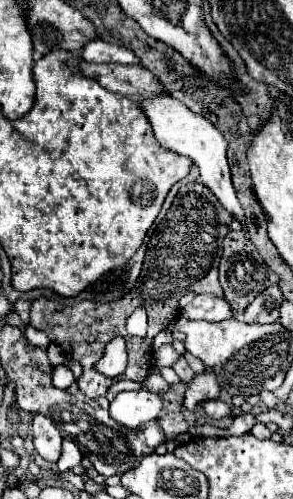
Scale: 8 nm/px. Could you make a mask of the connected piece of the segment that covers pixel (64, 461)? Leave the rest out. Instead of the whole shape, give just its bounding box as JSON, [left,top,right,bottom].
[58,442,82,472]

